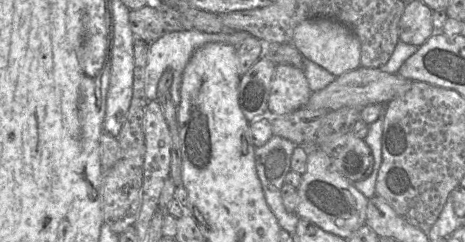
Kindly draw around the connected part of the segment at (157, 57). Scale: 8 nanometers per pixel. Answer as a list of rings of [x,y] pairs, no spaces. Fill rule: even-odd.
[[[197,30],[174,31],[164,33],[159,39],[149,45],[147,65],[145,68],[145,94],[148,101],[156,100],[158,82],[166,70],[173,73],[173,82],[169,89],[173,104],[178,108],[181,101],[181,84],[183,71],[188,64],[193,53],[200,47],[208,43],[223,43],[237,47],[244,39],[251,34],[242,31],[232,31],[227,33],[204,33]]]

